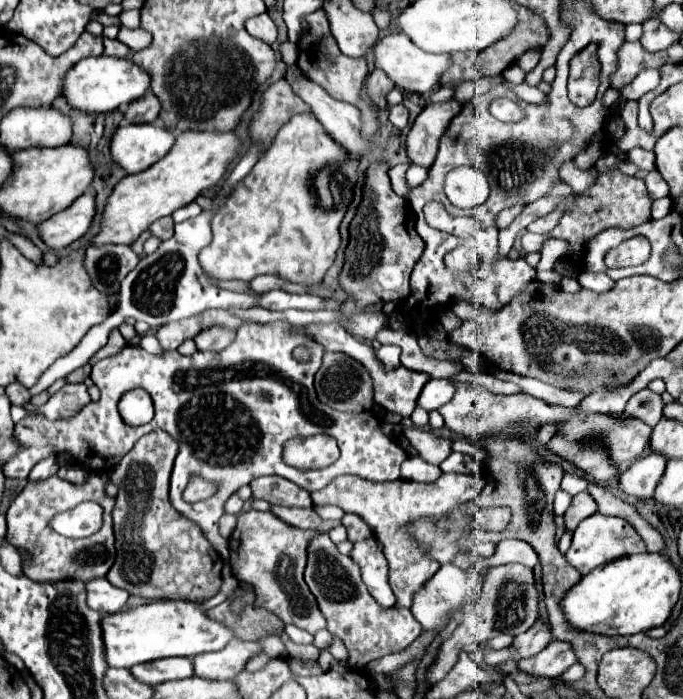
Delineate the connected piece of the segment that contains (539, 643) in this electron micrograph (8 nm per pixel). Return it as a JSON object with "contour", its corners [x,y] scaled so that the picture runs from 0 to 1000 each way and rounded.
{"contour":[[[791,884],[776,901],[770,901],[767,907],[758,907],[753,913],[753,927],[761,933],[764,941],[773,941],[773,938],[782,938],[791,930],[796,930],[796,924],[805,916],[808,916],[805,890],[796,887],[796,884]]]}

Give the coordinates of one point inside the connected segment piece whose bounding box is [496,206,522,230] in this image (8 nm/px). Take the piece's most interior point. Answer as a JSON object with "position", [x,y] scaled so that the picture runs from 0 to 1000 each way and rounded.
{"position":[739,310]}

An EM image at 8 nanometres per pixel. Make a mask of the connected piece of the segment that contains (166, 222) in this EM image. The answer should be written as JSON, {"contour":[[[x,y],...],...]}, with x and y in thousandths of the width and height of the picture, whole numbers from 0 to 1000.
{"contour":[[[240,309],[240,312],[228,315],[220,323],[220,335],[234,340],[234,343],[246,343],[255,335],[255,315],[252,315],[252,309]]]}

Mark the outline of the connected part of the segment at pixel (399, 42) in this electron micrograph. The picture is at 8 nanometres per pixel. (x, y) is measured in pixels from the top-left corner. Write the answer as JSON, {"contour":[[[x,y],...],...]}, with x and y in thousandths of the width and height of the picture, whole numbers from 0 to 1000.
{"contour":[[[580,46],[580,49],[571,49],[559,57],[553,57],[548,66],[548,80],[551,80],[548,92],[553,97],[559,97],[580,117],[583,126],[589,126],[594,132],[612,132],[612,134],[633,132],[644,120],[647,106],[659,97],[659,89],[662,89],[662,83],[656,77],[621,74],[618,69],[606,66],[606,60],[600,60],[600,54],[594,54],[594,49],[589,49],[589,46]]]}

